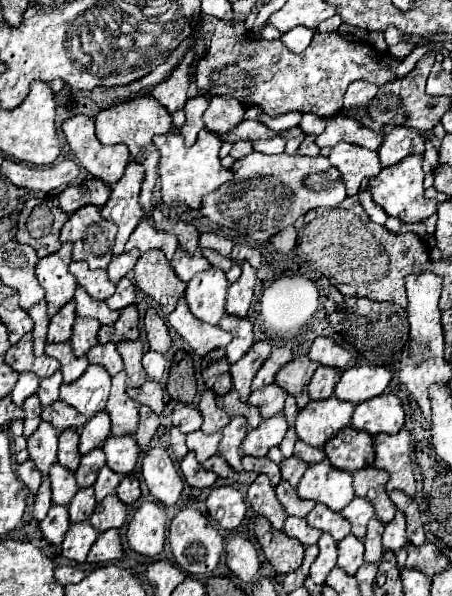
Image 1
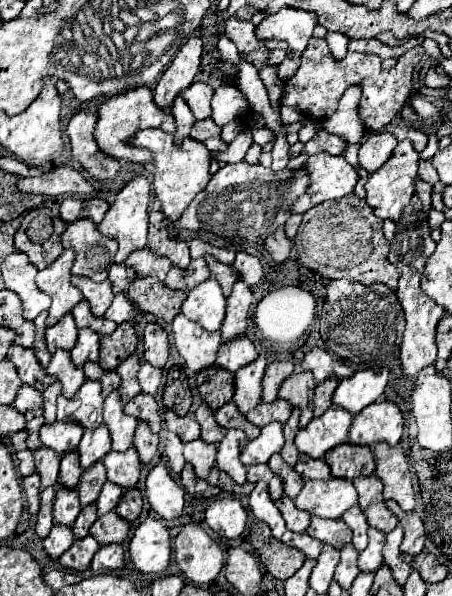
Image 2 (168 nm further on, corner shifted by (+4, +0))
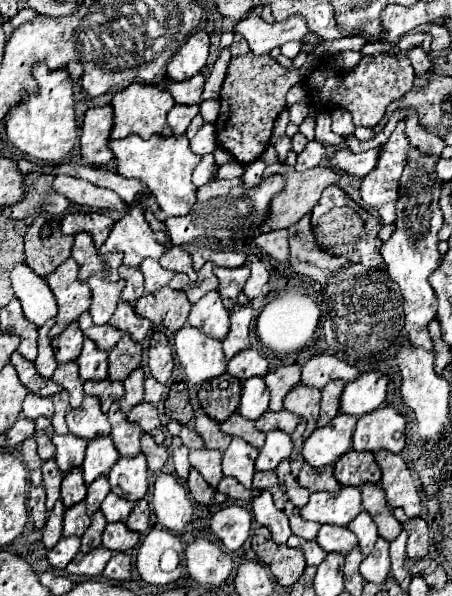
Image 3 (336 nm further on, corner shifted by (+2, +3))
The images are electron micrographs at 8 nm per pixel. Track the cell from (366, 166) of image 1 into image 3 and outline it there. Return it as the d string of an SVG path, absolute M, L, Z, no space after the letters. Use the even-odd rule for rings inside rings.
M268 145L265 152L261 155L261 159L266 163L266 169L264 170L264 176L270 176L270 174L282 174L286 178L286 188L282 190L282 194L278 194L274 200L272 200L272 206L270 206L270 218L264 226L260 226L252 236L258 236L262 232L270 232L274 228L290 228L294 226L302 216L306 216L308 212L312 212L312 208L318 204L320 200L320 194L332 186L332 184L338 184L342 174L336 172L334 168L330 166L316 166L316 168L310 168L310 170L304 170L304 172L296 172L296 168L292 166L282 166L275 160L276 150L273 145Z

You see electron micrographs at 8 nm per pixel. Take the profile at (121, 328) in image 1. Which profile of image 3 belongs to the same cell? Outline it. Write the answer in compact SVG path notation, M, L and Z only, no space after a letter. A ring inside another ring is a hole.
M124 334L116 344L116 348L108 352L108 364L110 364L108 380L122 382L134 368L140 366L140 360L142 360L142 346L134 342L128 334Z

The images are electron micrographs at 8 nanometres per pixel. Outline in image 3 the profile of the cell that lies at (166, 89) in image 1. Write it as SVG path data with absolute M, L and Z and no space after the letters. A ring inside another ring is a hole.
M198 30L196 34L192 34L188 42L180 48L180 52L176 52L176 56L168 62L168 72L166 72L168 80L180 82L198 74L206 64L208 46L210 46L210 40L204 30Z

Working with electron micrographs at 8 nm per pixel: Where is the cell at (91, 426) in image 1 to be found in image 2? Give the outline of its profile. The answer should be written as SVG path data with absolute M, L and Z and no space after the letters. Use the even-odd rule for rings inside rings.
M98 427L94 431L84 431L84 437L78 445L78 455L80 455L80 465L84 469L92 467L96 461L104 459L112 451L110 447L110 433L104 427Z

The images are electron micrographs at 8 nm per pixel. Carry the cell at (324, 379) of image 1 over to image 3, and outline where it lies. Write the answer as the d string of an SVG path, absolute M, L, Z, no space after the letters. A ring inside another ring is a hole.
M332 380L332 382L328 382L328 384L324 386L324 390L322 390L322 408L320 408L318 426L326 426L326 424L338 414L342 388L344 388L344 382L342 382L342 380Z

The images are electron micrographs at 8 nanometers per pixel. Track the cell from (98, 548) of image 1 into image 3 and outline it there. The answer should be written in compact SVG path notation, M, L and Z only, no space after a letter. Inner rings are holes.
M114 552L104 568L104 576L110 580L130 580L130 556L126 552Z

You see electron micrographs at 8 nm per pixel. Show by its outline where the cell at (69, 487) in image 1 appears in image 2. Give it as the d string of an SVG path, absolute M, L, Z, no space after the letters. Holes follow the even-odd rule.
M62 487L56 491L56 501L54 501L54 523L56 525L72 527L80 509L82 507L80 507L76 491L66 491Z

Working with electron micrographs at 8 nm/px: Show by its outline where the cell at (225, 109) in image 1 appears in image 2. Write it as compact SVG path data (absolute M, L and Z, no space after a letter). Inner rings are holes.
M192 83L188 89L180 93L180 97L188 103L190 111L194 113L196 119L208 119L212 109L210 109L210 99L212 99L212 87L206 83Z

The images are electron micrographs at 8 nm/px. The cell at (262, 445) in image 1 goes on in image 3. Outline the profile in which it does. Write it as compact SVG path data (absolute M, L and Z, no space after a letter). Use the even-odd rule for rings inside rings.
M280 430L268 432L266 442L256 458L256 470L274 470L280 464L280 460L290 456L290 452L292 452L292 440L286 432Z

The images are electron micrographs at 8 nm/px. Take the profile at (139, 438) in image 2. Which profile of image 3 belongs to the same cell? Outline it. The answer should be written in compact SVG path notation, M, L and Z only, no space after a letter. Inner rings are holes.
M146 432L140 438L140 446L142 446L142 452L148 458L148 468L152 472L158 472L162 468L162 464L166 462L166 458L168 458L168 448L164 444L156 444L154 438L148 436Z

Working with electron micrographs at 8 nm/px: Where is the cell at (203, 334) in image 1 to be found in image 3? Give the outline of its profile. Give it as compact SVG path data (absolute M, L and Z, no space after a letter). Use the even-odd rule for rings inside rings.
M182 326L176 332L174 348L182 368L188 374L188 380L194 384L212 380L226 372L226 360L222 352L222 342L204 336L200 328Z

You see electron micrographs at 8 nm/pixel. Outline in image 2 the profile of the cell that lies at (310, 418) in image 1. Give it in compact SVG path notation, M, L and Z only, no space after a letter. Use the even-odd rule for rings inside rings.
M330 407L330 411L326 411L322 417L314 417L304 429L298 431L298 451L312 459L322 459L326 451L348 441L352 419L354 417L348 411L342 411L340 407Z

